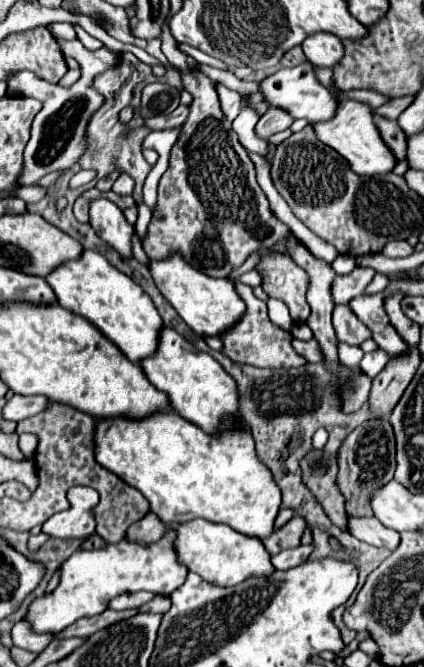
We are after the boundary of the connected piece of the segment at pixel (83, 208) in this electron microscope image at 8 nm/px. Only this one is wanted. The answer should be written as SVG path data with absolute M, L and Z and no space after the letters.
M94 188L94 190L88 190L84 196L80 196L80 198L76 200L76 204L74 204L74 216L76 216L78 222L88 222L88 202L90 202L92 198L98 198L98 196L102 196L102 192L98 192L98 190Z

